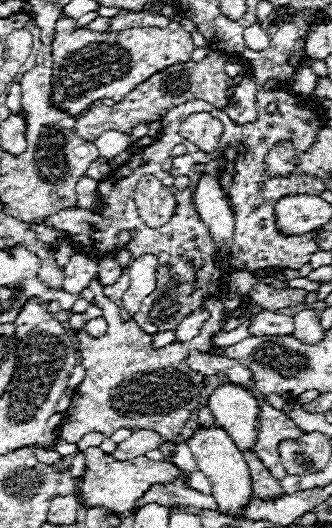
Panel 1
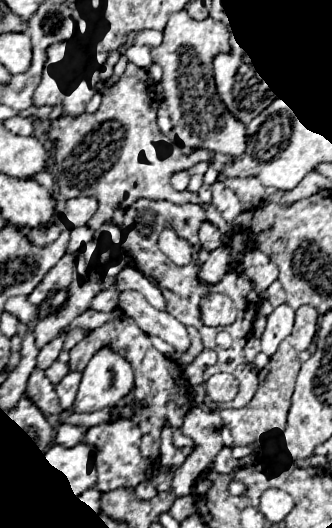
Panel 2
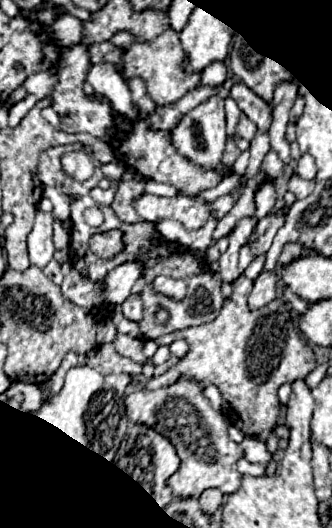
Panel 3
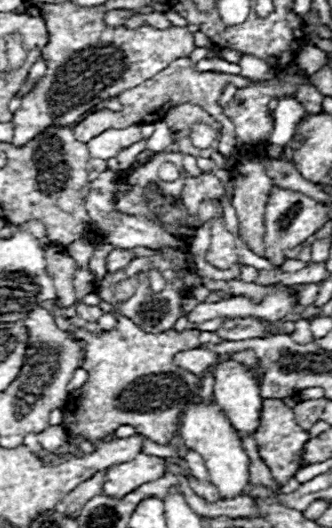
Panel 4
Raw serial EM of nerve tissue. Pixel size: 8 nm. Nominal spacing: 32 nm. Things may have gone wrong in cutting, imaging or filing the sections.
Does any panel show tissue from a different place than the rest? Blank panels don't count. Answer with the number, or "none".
none

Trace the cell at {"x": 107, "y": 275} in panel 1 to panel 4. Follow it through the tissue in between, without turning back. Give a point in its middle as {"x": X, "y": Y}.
{"x": 119, "y": 258}

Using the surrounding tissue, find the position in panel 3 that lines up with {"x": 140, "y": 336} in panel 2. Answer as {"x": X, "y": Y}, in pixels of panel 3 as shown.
{"x": 181, "y": 185}

